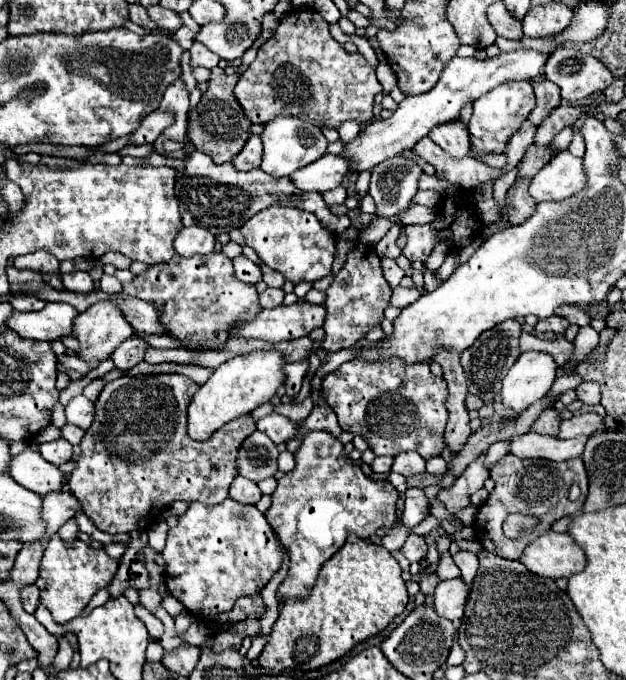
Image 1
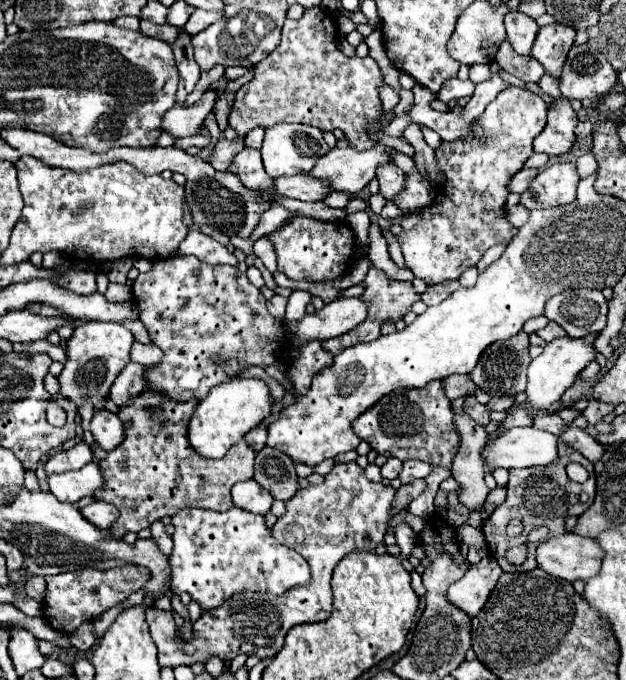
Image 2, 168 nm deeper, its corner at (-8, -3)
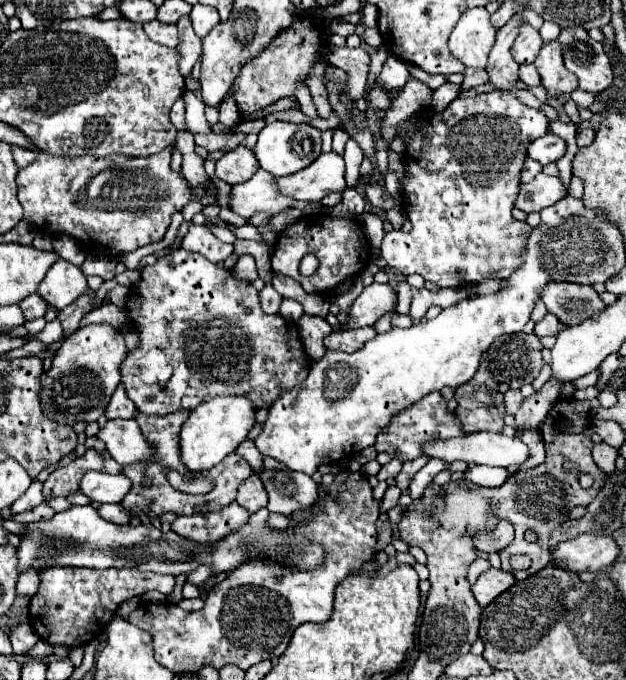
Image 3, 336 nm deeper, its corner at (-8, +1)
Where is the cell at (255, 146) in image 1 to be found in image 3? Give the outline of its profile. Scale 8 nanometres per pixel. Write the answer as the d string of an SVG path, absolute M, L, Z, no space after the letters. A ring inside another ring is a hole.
M236 147L228 151L220 161L216 161L216 177L228 185L248 181L258 171L258 161L254 153L246 147Z

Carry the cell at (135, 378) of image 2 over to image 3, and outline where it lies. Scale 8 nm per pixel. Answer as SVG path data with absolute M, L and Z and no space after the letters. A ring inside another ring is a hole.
M118 385L118 389L114 391L114 395L106 407L106 419L118 419L118 417L120 419L132 419L134 411L136 411L136 407L128 399L124 387Z

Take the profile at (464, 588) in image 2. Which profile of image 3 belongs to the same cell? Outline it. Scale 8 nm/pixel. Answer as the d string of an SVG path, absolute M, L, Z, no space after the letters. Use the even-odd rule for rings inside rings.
M490 567L486 573L482 573L478 577L478 581L472 585L472 593L476 597L476 601L480 603L480 607L486 607L488 603L492 603L500 593L508 591L508 587L512 587L512 583L516 583L516 577L508 571L502 569L494 569Z

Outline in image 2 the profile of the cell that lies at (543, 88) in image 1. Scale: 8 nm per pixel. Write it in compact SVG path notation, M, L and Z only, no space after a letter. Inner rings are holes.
M556 97L548 107L548 123L544 131L534 139L534 151L546 155L562 155L570 151L574 143L574 127L578 123L576 111L566 97Z

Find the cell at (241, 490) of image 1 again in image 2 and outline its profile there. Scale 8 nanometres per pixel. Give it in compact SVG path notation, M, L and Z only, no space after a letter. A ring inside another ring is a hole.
M254 479L236 483L232 487L232 499L236 507L260 515L266 515L272 505L272 495L268 495L268 491L264 491Z

